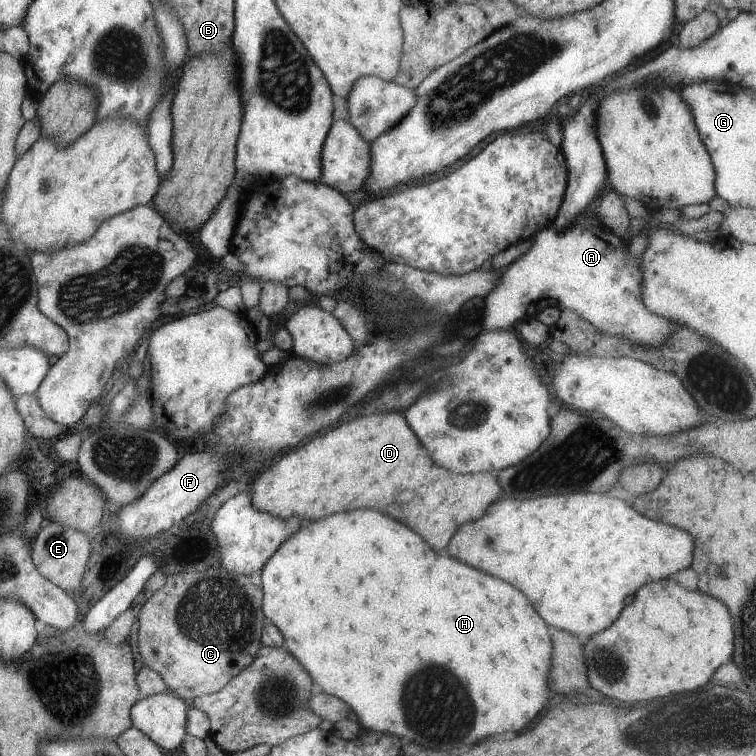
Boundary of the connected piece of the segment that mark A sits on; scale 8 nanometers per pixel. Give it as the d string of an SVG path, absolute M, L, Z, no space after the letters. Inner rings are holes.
M578 218L570 227L562 231L556 231L551 224L545 226L543 230L539 229L525 240L529 243L529 248L508 264L508 267L498 276L492 290L485 293L482 298L484 305L481 312L481 324L483 328L503 331L517 320L523 322L531 319L545 306L575 311L598 331L623 337L638 345L656 347L661 344L664 338L679 326L651 314L643 306L639 296L639 284L641 284L639 272L635 268L635 262L625 254L627 248L622 248L621 240L611 230L598 224L597 227L589 227L589 224Z

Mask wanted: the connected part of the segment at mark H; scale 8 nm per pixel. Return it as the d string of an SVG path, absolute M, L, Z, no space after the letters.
M375 510L339 512L315 522L303 522L299 530L286 538L267 559L261 567L259 576L261 576L260 589L262 590L261 610L264 617L279 629L283 637L282 645L303 665L317 689L343 700L355 712L359 726L399 738L405 736L412 742L413 738L417 738L417 744L424 746L426 750L442 749L443 754L461 754L463 752L461 748L467 748L485 738L501 738L501 734L503 738L515 736L517 732L527 728L529 722L547 704L545 690L547 690L547 672L550 669L552 647L547 632L549 628L539 618L539 614L535 614L527 598L523 598L523 594L519 594L513 586L509 586L507 582L495 576L479 572L471 566L467 568L465 564L449 556L435 554L415 532L411 532L403 524Z

